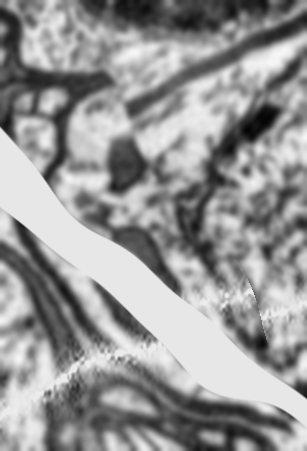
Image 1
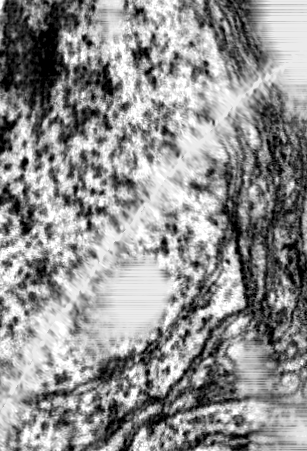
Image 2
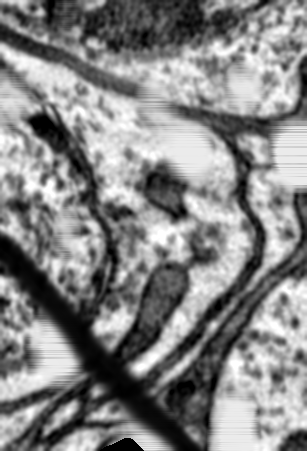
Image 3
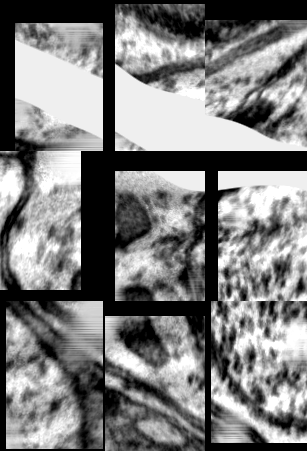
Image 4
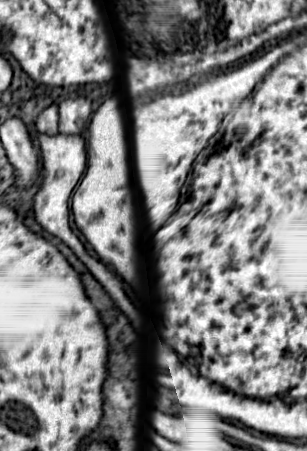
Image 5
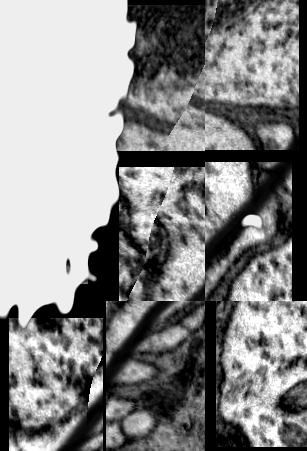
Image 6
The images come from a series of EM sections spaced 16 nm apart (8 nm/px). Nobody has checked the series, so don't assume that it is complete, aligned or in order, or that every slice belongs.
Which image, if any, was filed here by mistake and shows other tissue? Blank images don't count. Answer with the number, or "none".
2

